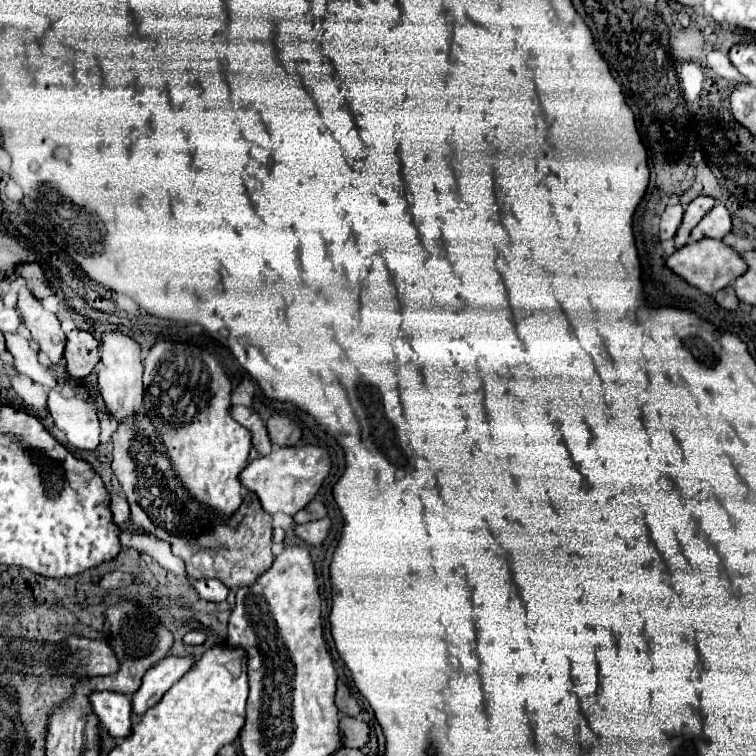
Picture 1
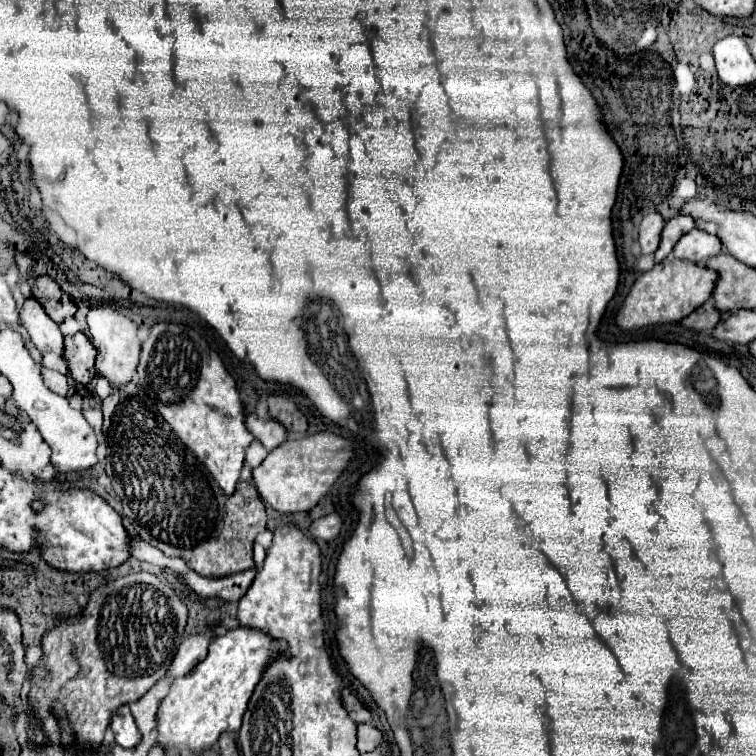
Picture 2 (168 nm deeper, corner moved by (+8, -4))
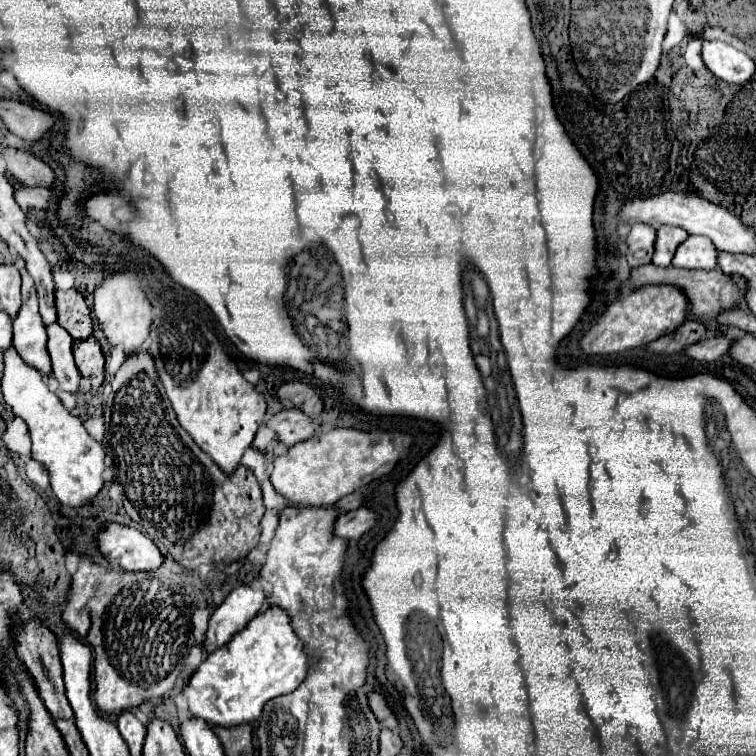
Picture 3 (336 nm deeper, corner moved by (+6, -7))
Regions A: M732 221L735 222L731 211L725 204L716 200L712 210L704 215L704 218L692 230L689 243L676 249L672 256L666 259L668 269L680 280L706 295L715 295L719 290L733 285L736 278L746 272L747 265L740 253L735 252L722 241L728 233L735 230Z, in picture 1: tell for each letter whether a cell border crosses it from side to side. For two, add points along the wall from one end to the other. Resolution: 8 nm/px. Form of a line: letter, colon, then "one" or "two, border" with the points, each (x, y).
A: two, border (690, 241), (697, 241), (704, 237), (717, 238), (721, 241)

